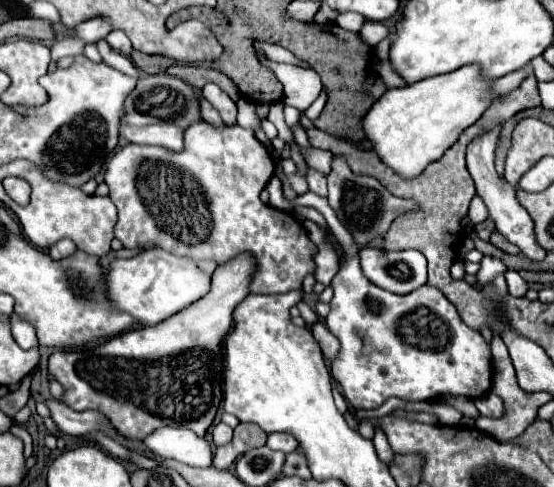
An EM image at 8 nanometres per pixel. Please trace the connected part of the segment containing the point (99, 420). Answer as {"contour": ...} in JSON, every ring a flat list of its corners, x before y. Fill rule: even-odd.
{"contour":[[46,400,46,404,52,412,52,420,58,424,58,428,64,434,84,436,90,432,102,432,110,438,114,438,118,434,118,430,110,424,110,420,102,412,94,412,94,410,74,412,72,408,68,408,66,404,62,404,58,400]]}

